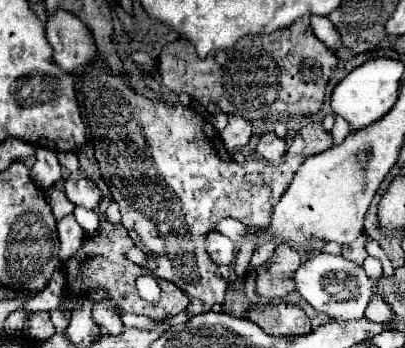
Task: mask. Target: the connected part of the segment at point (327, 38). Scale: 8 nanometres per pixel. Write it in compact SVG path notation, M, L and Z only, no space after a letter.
M312 16L312 18L310 18L310 26L312 26L314 36L316 36L322 44L326 44L328 48L340 46L340 36L336 34L336 28L332 26L332 22L330 22L328 18Z

